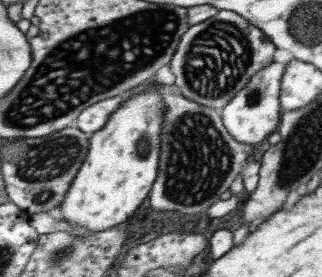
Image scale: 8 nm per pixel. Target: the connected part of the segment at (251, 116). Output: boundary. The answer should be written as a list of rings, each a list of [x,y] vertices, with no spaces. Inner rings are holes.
[[[272,62],[269,66],[258,71],[246,87],[240,90],[236,97],[221,110],[224,125],[238,141],[258,144],[279,128],[284,113],[280,94],[287,66],[284,62]]]

